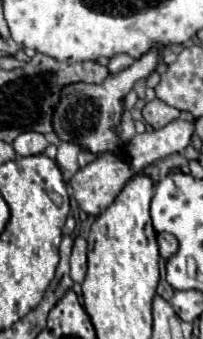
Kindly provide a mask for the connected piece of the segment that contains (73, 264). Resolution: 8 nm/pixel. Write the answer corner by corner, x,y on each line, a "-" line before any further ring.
82,236
74,238
74,248
70,254
70,276
74,282
82,282
86,276
86,240

